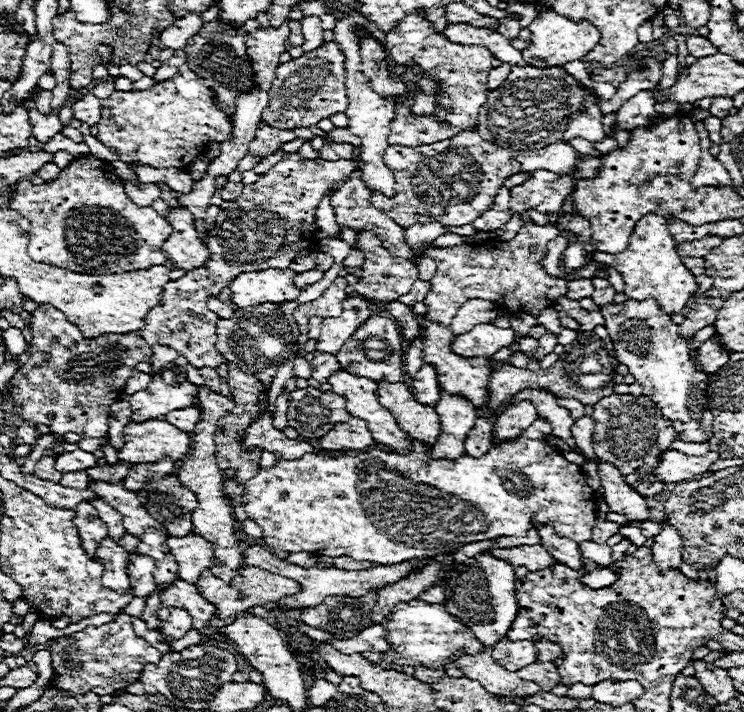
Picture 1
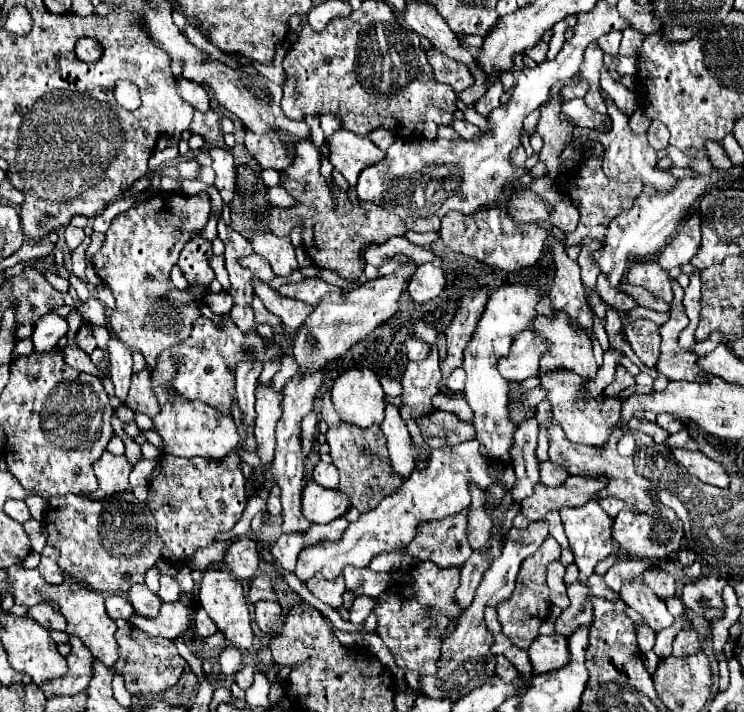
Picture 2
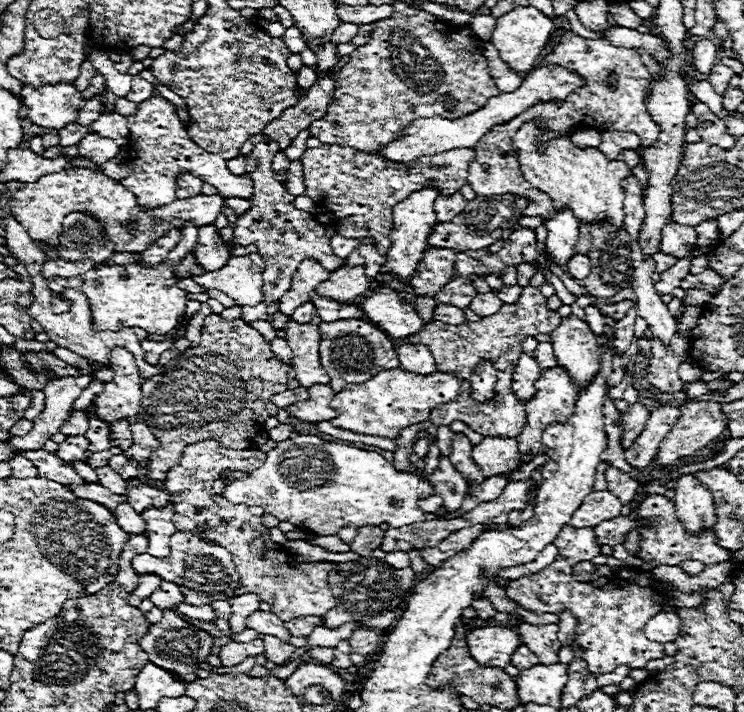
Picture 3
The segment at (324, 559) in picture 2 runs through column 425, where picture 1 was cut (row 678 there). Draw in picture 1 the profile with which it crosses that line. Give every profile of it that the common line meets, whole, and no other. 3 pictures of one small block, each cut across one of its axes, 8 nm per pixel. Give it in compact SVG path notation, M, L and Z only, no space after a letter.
M488 650L476 654L462 654L458 658L460 668L464 668L464 676L480 682L480 686L496 696L534 696L540 692L536 682L528 682L516 676L516 672L508 672L500 664L494 662Z

